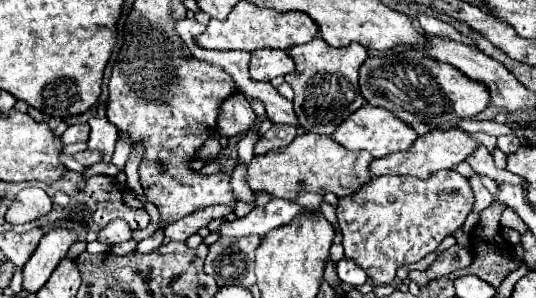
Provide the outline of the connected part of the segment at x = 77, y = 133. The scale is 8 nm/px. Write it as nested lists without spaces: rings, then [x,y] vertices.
[[[74,124],[74,126],[68,126],[66,132],[60,136],[64,144],[72,144],[72,142],[86,142],[88,140],[88,124]]]

